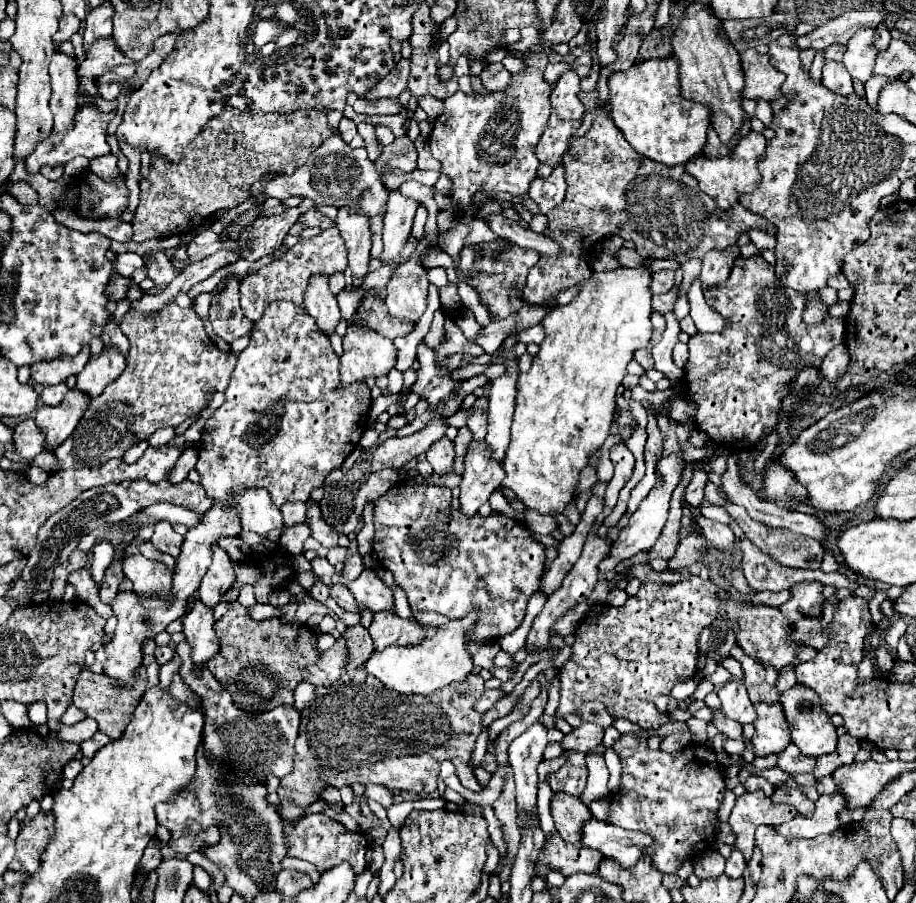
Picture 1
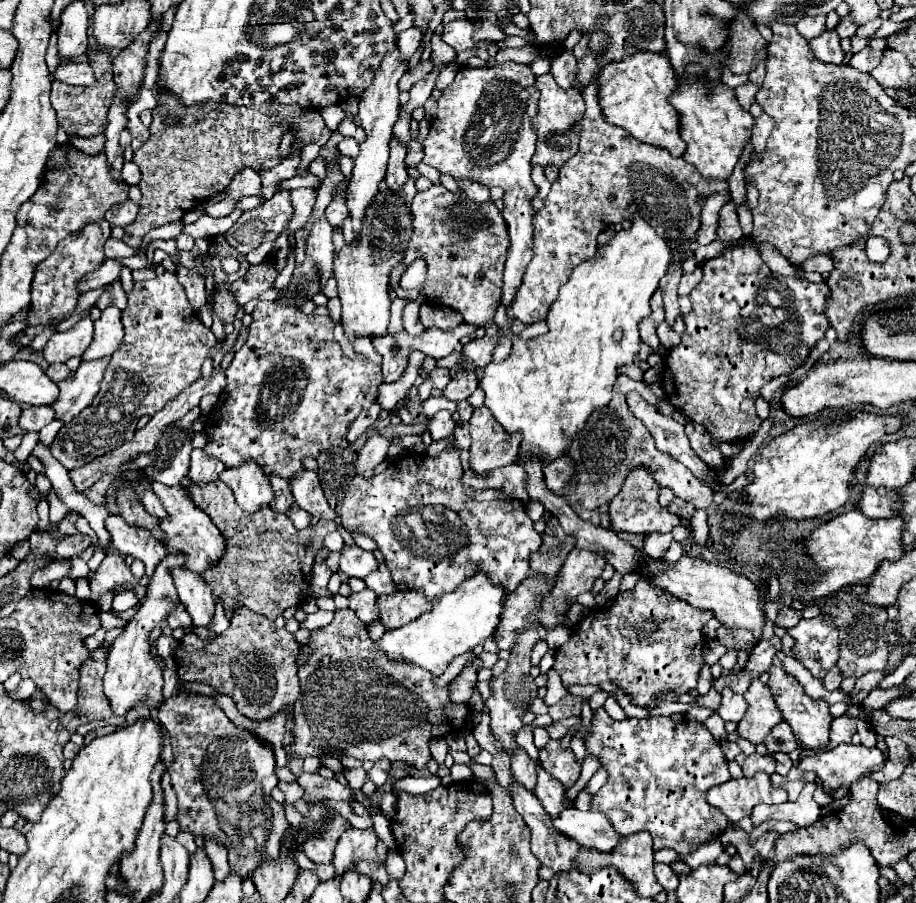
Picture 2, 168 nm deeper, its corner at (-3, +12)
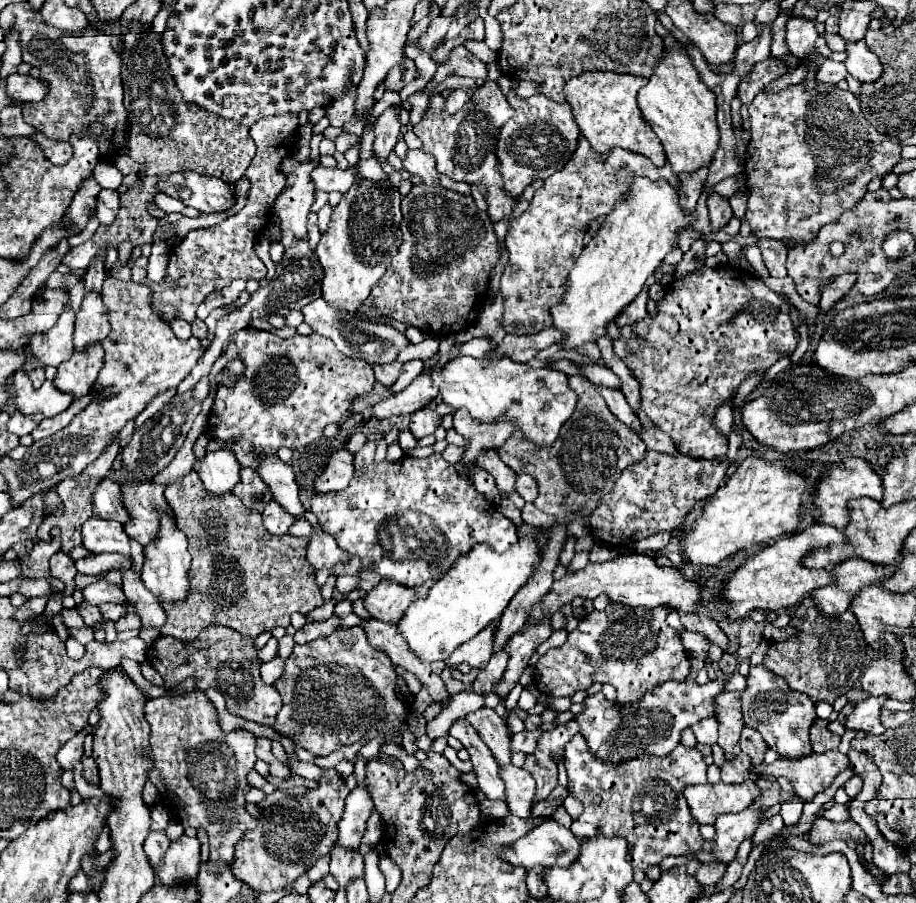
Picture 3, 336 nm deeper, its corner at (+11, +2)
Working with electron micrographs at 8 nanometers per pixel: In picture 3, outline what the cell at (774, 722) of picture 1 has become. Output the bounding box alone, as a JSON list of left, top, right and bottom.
[716,692,744,752]

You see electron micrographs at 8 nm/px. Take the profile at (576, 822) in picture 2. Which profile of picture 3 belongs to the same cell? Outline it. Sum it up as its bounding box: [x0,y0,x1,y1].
[502,820,580,868]

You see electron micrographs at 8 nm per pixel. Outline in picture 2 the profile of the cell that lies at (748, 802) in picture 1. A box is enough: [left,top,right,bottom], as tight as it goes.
[706,772,788,822]

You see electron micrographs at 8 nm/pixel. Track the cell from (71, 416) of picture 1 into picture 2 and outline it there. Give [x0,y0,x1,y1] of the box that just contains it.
[52,358,110,424]

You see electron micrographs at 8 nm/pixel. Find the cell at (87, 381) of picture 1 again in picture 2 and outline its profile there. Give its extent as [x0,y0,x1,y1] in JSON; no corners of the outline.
[82,306,124,360]

